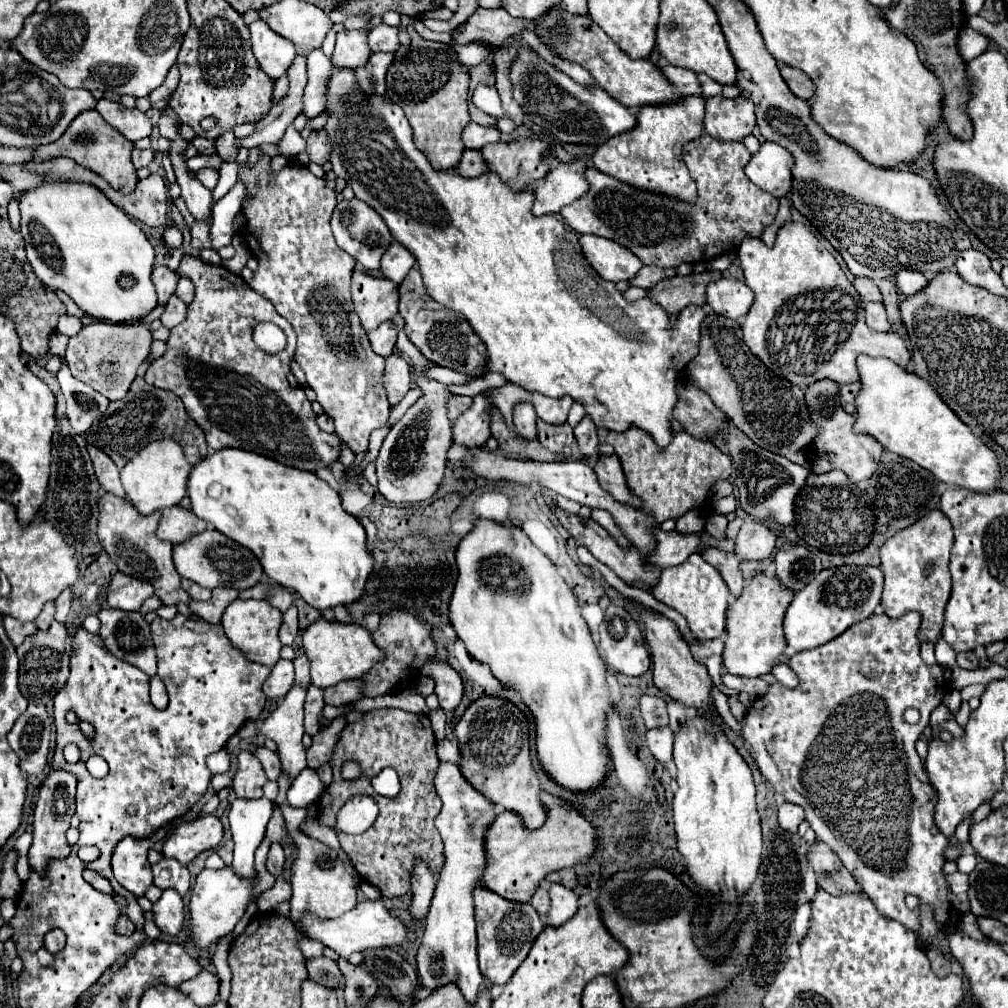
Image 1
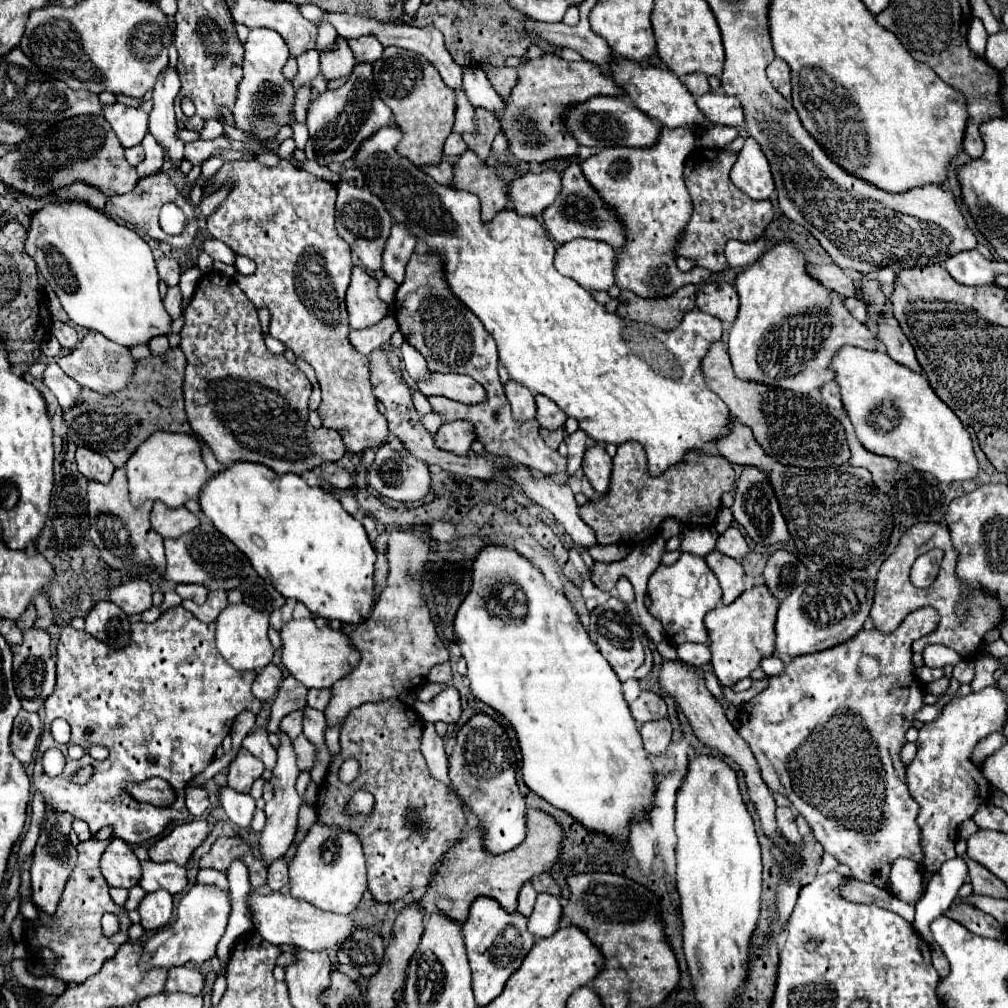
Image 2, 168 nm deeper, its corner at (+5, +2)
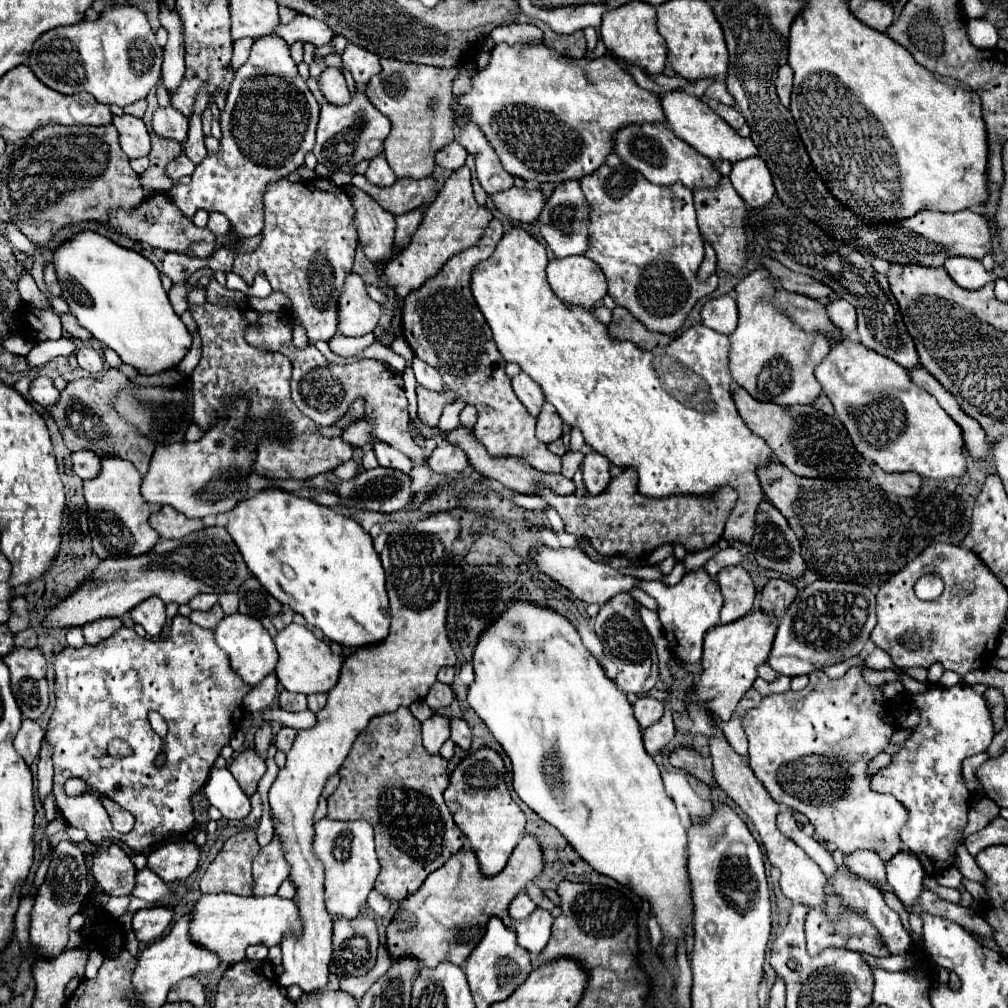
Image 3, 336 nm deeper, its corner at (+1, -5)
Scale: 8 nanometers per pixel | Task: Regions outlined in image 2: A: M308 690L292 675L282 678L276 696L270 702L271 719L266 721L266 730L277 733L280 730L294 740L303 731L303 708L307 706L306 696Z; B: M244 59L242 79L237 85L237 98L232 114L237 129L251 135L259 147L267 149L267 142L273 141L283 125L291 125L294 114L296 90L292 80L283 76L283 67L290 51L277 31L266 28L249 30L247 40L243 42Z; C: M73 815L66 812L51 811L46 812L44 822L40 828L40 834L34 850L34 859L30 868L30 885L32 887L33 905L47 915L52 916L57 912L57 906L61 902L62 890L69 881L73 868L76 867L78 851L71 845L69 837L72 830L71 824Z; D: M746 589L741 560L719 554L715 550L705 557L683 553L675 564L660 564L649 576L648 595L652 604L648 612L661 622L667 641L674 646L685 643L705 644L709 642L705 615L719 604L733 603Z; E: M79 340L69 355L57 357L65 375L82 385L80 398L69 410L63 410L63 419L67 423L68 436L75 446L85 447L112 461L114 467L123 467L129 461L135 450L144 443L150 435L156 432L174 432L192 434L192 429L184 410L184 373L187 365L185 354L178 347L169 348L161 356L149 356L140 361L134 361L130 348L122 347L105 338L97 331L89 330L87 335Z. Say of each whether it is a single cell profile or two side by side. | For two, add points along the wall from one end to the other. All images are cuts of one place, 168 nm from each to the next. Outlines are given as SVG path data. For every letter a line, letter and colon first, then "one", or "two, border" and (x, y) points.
A: two, border (302, 709), (298, 708), (289, 712), (278, 723), (279, 729)
B: one
C: one
D: two, border (704, 557), (706, 565), (718, 580), (722, 603)
E: two, border (136, 362), (131, 378), (116, 391), (104, 394), (82, 387)

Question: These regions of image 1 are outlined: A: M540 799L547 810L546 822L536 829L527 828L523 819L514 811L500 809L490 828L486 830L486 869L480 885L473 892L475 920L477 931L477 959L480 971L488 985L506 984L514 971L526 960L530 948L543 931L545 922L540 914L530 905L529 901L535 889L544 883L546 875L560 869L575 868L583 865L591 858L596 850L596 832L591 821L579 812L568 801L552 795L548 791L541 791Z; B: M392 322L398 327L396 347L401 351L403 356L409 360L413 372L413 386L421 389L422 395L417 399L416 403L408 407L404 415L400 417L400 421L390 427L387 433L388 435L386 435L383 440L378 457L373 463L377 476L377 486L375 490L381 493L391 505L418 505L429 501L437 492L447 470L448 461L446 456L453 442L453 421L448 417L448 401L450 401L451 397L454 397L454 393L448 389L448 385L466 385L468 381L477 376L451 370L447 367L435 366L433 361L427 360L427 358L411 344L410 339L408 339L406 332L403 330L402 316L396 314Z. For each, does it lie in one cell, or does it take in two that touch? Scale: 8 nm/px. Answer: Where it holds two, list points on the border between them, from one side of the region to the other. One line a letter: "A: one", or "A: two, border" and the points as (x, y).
A: two, border (480, 885), (508, 899), (528, 902)
B: two, border (434, 366), (426, 373), (447, 385)

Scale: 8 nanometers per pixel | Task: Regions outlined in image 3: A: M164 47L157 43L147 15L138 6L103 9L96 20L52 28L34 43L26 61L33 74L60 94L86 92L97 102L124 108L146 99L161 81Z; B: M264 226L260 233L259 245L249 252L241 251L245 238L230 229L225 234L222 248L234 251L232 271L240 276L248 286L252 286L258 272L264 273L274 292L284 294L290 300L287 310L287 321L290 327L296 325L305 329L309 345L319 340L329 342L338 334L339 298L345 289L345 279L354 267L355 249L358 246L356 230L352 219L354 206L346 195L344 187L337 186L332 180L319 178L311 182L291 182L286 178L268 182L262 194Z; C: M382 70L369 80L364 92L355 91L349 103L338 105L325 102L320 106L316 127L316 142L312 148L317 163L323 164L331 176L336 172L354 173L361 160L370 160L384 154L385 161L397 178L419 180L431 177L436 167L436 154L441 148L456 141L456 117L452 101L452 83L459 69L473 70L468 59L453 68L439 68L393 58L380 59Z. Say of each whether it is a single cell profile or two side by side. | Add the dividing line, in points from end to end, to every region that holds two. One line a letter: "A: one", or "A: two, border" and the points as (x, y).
A: one
B: one
C: two, border (364, 91), (369, 101), (389, 120), (391, 125), (390, 131), (384, 139), (383, 152)

